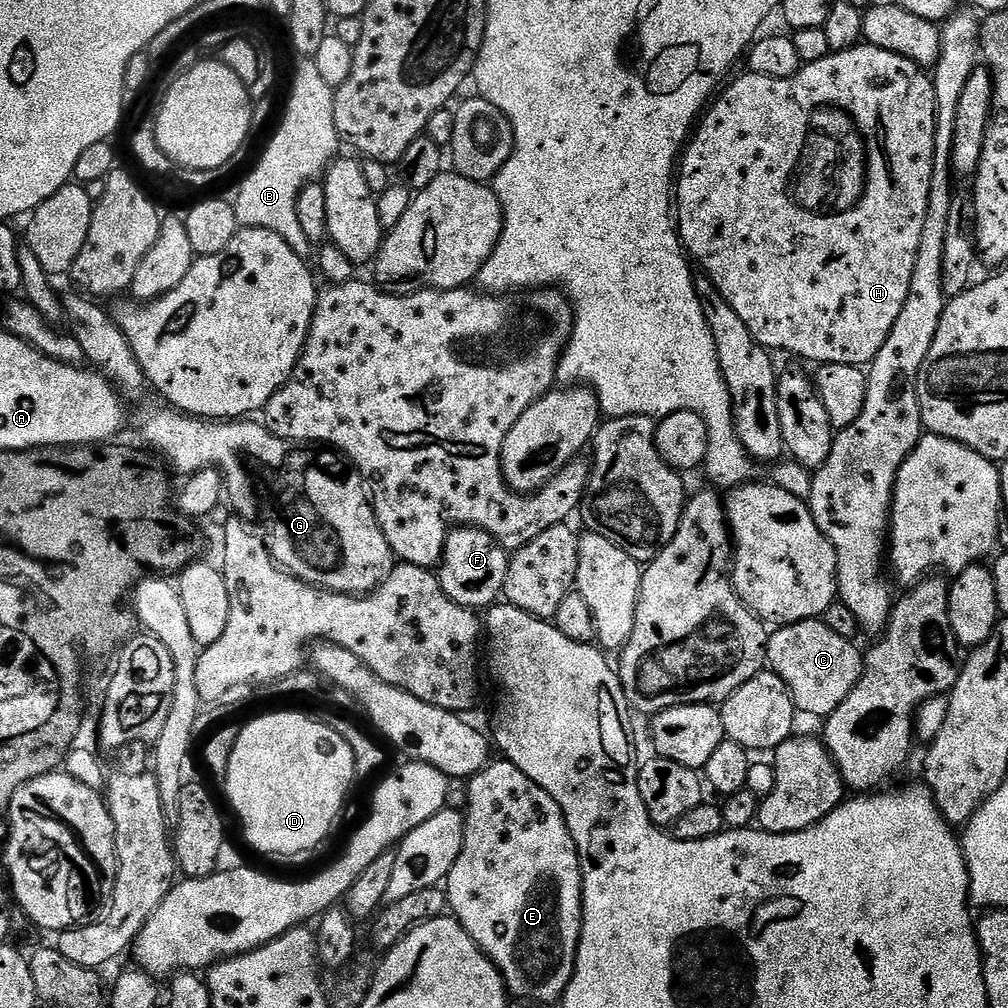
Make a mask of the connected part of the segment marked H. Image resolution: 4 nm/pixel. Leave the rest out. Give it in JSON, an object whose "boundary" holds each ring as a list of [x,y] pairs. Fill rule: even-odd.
{"boundary":[[[867,42],[845,52],[831,53],[813,64],[805,64],[790,78],[762,78],[762,74],[753,72],[743,75],[736,81],[733,79],[711,101],[678,161],[674,204],[678,209],[680,239],[687,255],[698,268],[700,263],[699,271],[707,274],[718,294],[730,302],[730,310],[746,322],[746,330],[750,330],[761,348],[776,354],[789,352],[792,356],[813,360],[816,366],[871,365],[886,338],[890,338],[890,330],[894,330],[894,322],[898,322],[902,306],[906,306],[910,277],[914,275],[914,258],[918,258],[918,242],[922,239],[922,226],[926,223],[936,129],[932,77],[914,62]]]}

